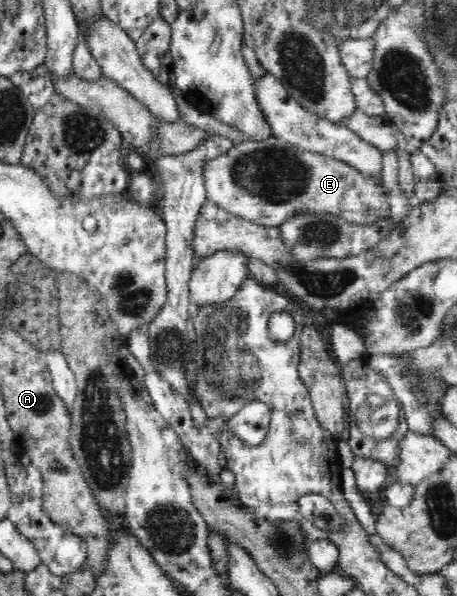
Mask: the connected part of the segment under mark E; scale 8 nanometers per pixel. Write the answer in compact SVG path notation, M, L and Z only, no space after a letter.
M276 136L264 141L246 140L234 144L216 159L204 163L204 185L207 199L220 209L264 227L280 227L288 218L308 210L340 216L360 225L373 224L378 218L389 217L387 195L381 179L374 179L373 175L362 175L343 161L304 151Z

